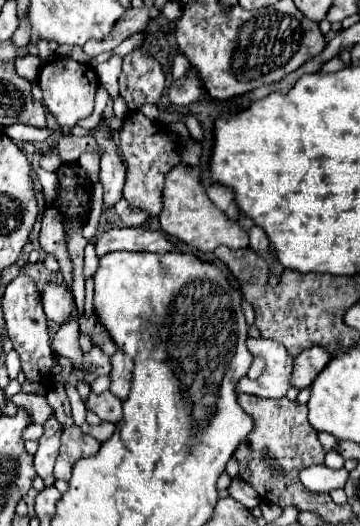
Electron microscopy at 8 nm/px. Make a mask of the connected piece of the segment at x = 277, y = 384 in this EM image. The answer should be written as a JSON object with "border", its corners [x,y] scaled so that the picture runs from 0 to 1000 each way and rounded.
{"border":[[[689,644],[689,663],[700,675],[739,683],[739,705],[717,721],[678,717],[661,728],[661,747],[694,747],[711,755],[778,759],[806,740],[806,713],[817,702],[817,679],[772,648],[750,644]]]}

